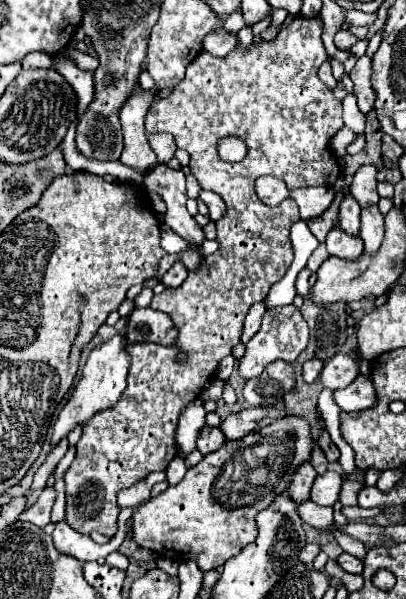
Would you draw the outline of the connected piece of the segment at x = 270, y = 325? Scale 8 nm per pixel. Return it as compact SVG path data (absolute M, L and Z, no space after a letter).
M285 305L285 307L275 307L275 309L267 309L263 315L263 323L261 329L251 337L251 341L245 345L247 351L239 363L239 375L249 381L257 375L261 375L265 371L265 367L269 363L273 363L275 359L283 359L293 363L299 353L307 347L309 341L309 329L307 323L301 317L301 311L295 309L293 305Z

